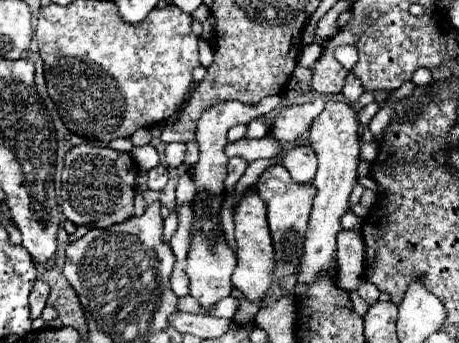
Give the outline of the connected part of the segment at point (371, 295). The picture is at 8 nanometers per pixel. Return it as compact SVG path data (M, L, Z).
M363 281L359 285L359 297L367 303L367 305L373 305L377 299L379 299L379 289L375 289L375 285L369 285L369 281Z

